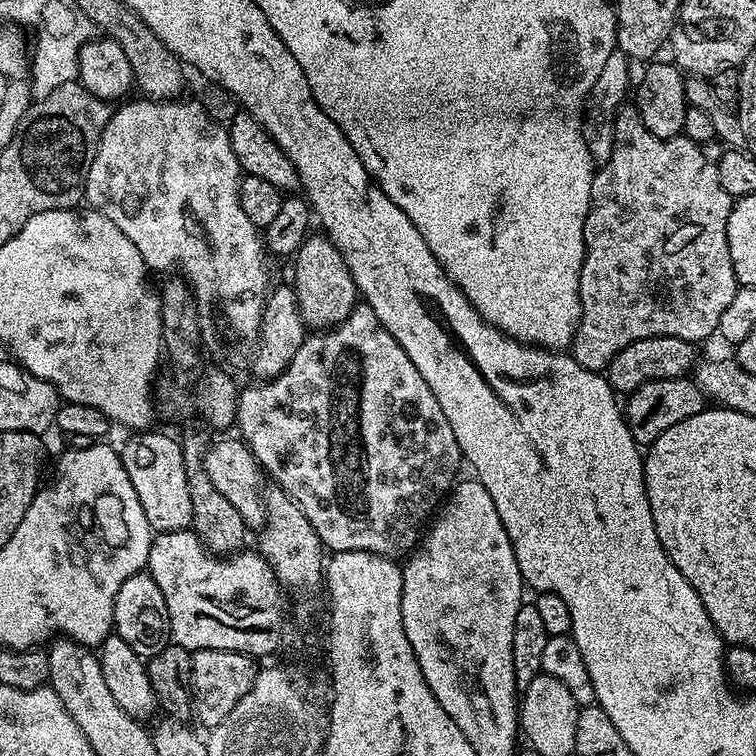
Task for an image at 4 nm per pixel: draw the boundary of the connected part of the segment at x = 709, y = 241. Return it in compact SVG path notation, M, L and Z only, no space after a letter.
M621 106L616 111L616 121L612 124L614 134L614 150L605 164L599 165L592 177L592 197L584 223L584 261L580 271L580 321L570 345L570 355L578 362L578 366L586 366L586 370L603 373L609 362L618 354L618 350L626 350L630 342L642 342L642 338L682 338L693 342L701 342L708 335L715 333L720 327L720 319L726 306L734 299L738 287L734 266L730 262L730 246L726 226L730 218L734 198L722 190L722 182L718 182L718 170L715 164L706 162L702 155L701 145L683 136L675 136L669 140L650 134L650 130L642 122L640 111L634 106Z

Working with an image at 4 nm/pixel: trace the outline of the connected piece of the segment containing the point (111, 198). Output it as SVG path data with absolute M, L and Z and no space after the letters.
M139 98L140 100L129 99L129 104L121 103L119 107L113 111L112 116L108 120L108 124L102 130L100 135L100 145L98 146L98 154L94 154L94 162L90 166L90 174L88 181L84 187L84 200L97 212L106 214L106 218L110 218L110 222L114 222L114 226L118 226L118 230L122 230L122 234L126 234L126 238L130 238L130 242L134 242L134 246L138 246L138 250L142 254L144 263L149 269L164 274L177 270L179 275L187 280L187 284L192 290L196 299L196 312L200 316L200 338L205 349L208 348L216 356L228 360L231 356L236 356L239 352L251 353L255 349L260 338L260 327L264 321L264 301L270 291L270 283L268 284L268 268L264 265L264 256L266 257L266 245L262 239L261 233L254 226L254 222L250 222L250 218L246 218L246 210L242 210L240 205L240 181L242 179L242 169L238 158L234 154L234 146L230 146L230 138L228 137L227 127L219 124L214 118L210 118L210 114L204 109L203 103L199 99L184 100L185 98L177 98L175 100L150 100L147 98Z

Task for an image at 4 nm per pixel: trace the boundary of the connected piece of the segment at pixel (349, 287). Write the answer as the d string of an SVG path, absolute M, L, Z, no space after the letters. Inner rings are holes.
M309 235L294 257L296 263L296 297L305 325L312 330L327 330L342 323L358 303L356 283L342 254L327 235Z

